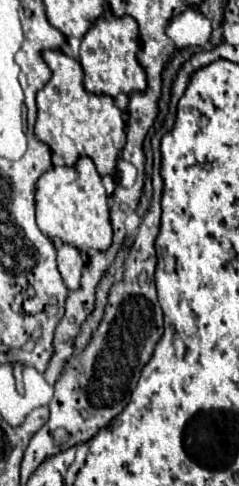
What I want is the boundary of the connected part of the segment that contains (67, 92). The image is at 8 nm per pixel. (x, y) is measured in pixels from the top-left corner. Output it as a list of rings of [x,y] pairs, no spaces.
[[[44,50],[44,62],[48,64],[52,78],[36,94],[38,118],[36,118],[36,136],[50,146],[52,152],[64,158],[66,166],[72,166],[80,156],[88,156],[100,176],[114,174],[116,160],[124,148],[124,118],[122,112],[114,106],[114,100],[106,94],[90,94],[82,84],[80,62],[62,50]]]

